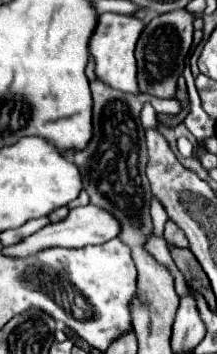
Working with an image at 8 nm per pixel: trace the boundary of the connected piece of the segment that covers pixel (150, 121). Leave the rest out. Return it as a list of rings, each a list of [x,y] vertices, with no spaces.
[[[145,103],[141,109],[141,123],[143,127],[157,127],[157,113],[149,103]]]

